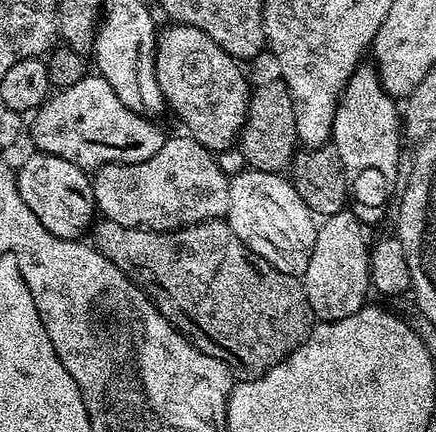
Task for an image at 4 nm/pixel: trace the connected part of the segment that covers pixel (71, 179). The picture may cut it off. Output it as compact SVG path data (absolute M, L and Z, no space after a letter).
M33 152L22 166L16 167L16 172L17 191L19 196L23 196L23 204L27 204L31 212L35 212L39 224L43 224L47 232L60 238L80 239L84 235L81 233L85 229L88 231L94 225L95 207L90 175L75 164L71 164L71 160Z

